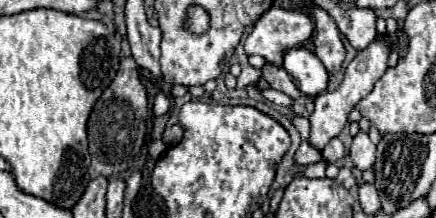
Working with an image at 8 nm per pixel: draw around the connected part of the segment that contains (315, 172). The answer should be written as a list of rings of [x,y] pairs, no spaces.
[[[316,162],[316,164],[306,166],[306,170],[300,172],[300,176],[306,176],[306,178],[324,178],[324,170],[326,170],[326,162]]]

